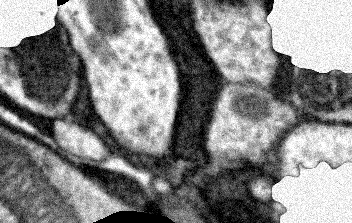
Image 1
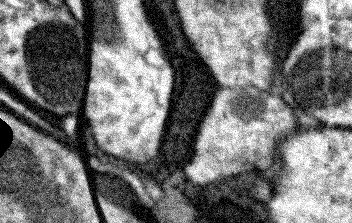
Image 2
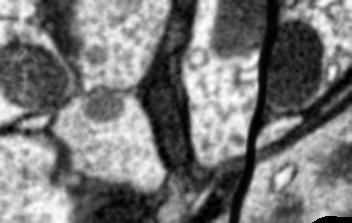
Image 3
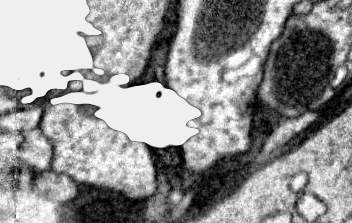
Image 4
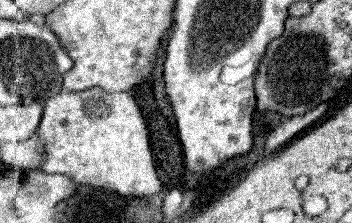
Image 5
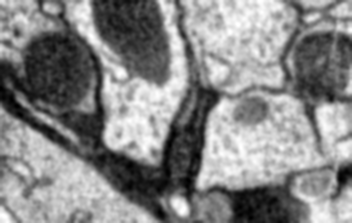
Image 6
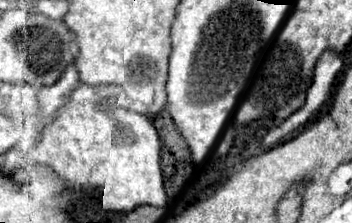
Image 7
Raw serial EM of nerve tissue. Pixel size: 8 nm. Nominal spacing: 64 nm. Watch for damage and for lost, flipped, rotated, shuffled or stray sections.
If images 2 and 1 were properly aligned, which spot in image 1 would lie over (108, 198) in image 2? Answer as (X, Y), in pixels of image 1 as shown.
(120, 196)

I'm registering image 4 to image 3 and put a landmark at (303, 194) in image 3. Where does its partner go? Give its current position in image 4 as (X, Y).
(320, 198)

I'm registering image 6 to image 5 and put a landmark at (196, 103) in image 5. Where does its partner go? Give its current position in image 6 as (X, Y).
(155, 103)

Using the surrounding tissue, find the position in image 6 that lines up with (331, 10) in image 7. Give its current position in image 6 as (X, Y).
(6, 5)

